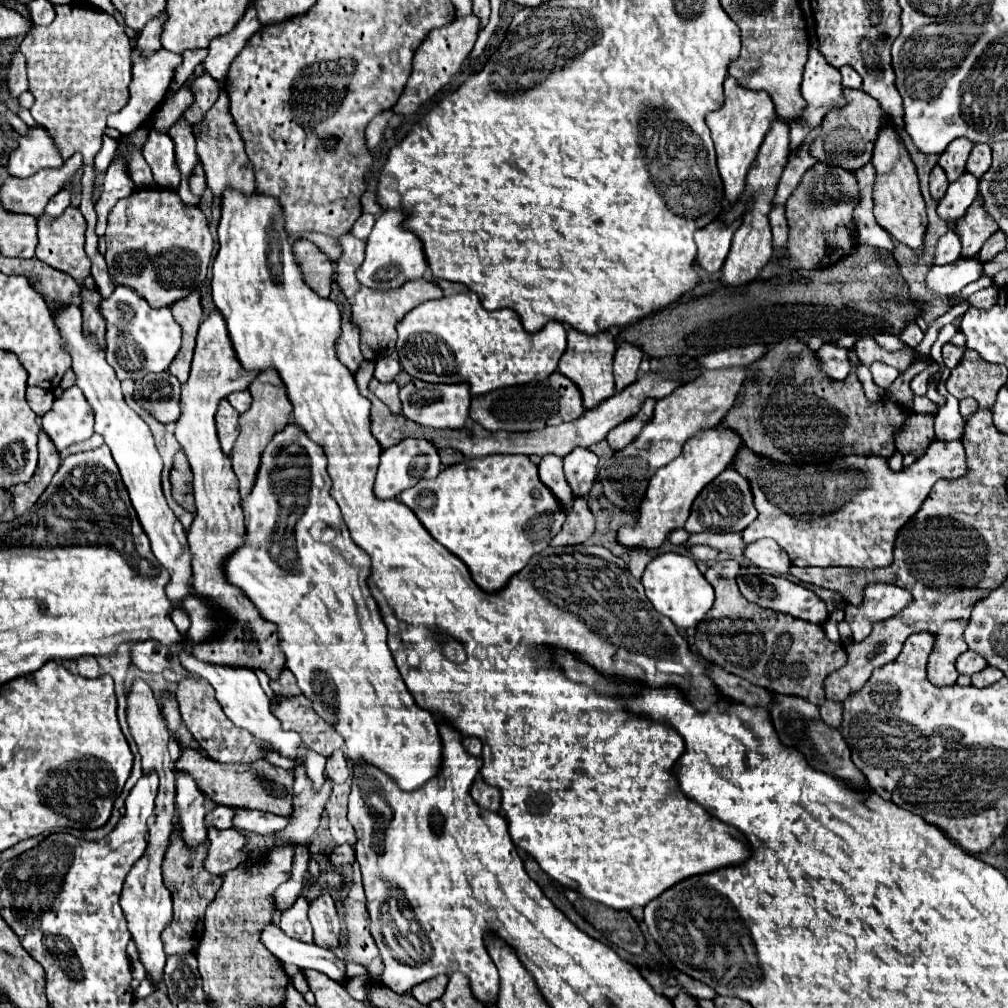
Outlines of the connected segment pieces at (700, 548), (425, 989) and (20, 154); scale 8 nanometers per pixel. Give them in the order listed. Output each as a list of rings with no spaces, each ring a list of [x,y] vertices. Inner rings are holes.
[[[694,545],[694,547],[690,547],[690,553],[692,553],[692,557],[694,557],[696,561],[704,561],[704,563],[714,561],[716,555],[718,555],[716,549],[706,547],[706,545]]]
[[[436,975],[420,985],[416,985],[412,989],[412,995],[422,1003],[422,1005],[428,1005],[432,1003],[434,999],[438,999],[442,993],[444,993],[444,987],[448,983],[448,975]]]
[[[36,125],[28,127],[26,135],[10,129],[8,135],[18,141],[18,147],[8,155],[8,171],[12,177],[30,177],[44,167],[60,167],[60,151],[48,129]]]

